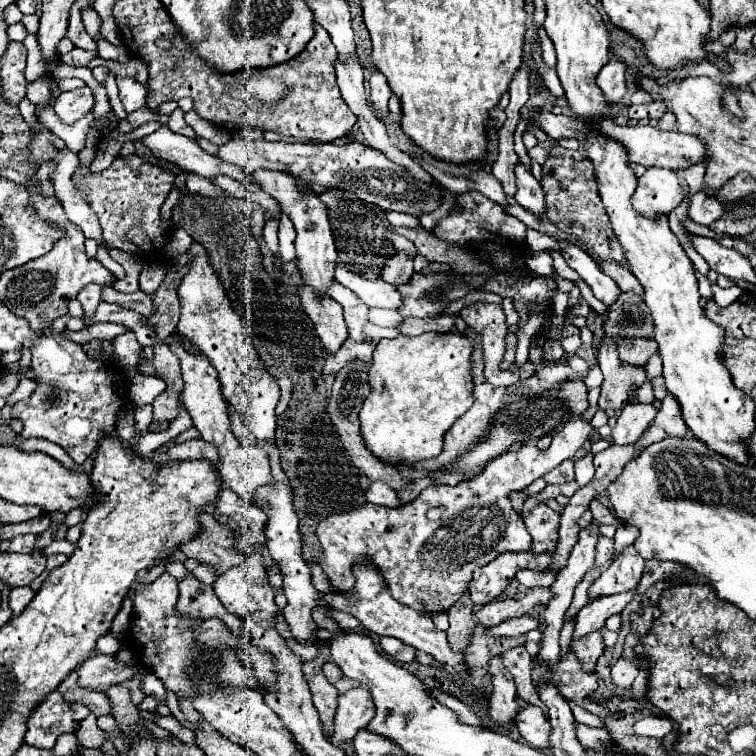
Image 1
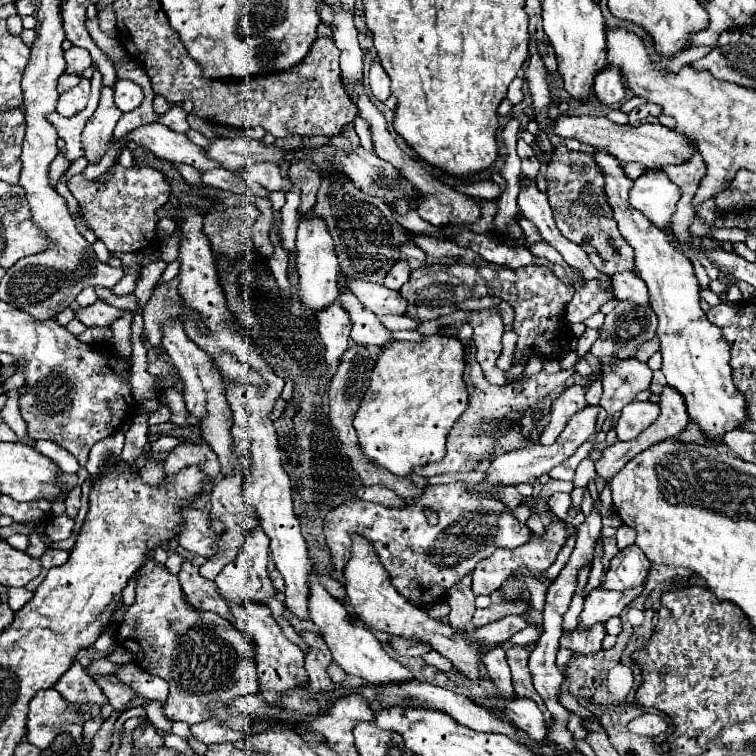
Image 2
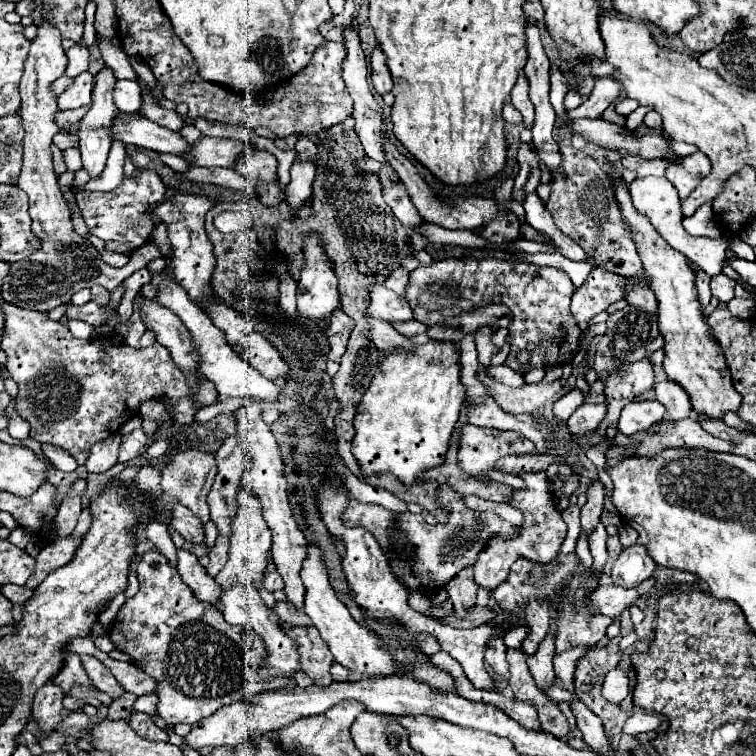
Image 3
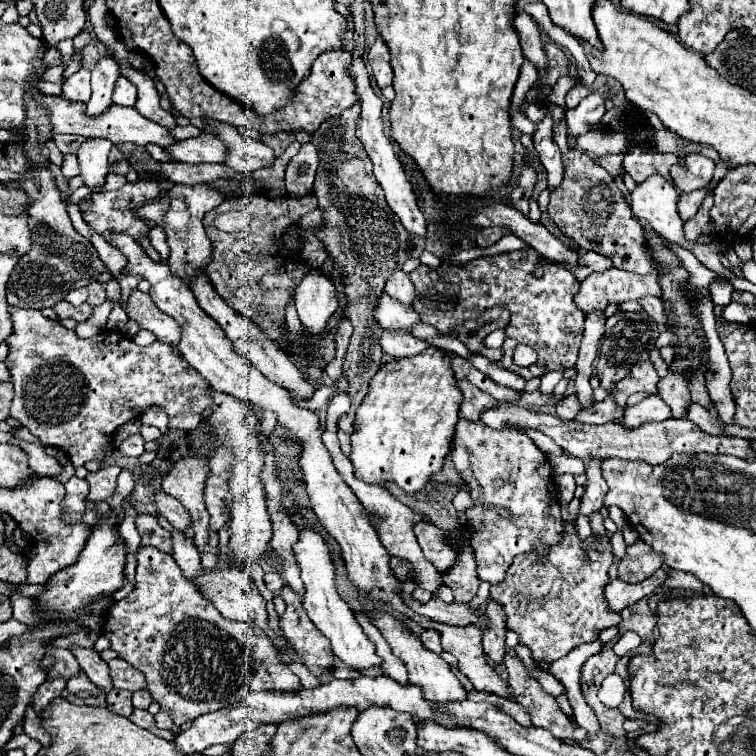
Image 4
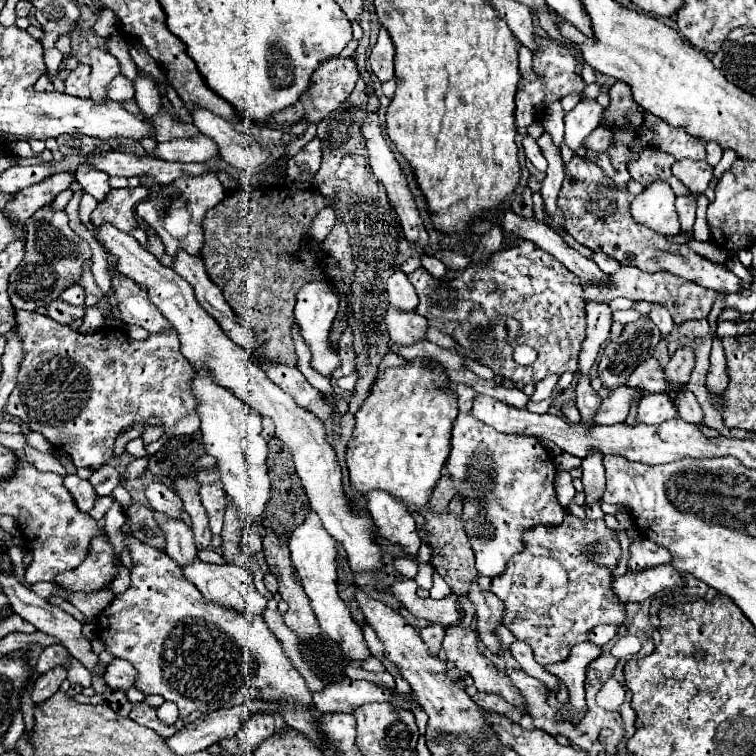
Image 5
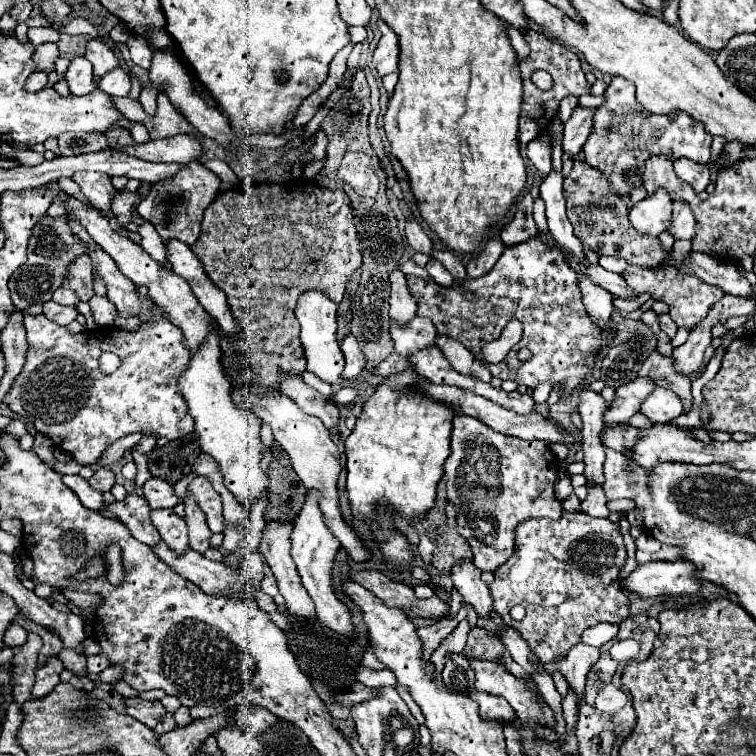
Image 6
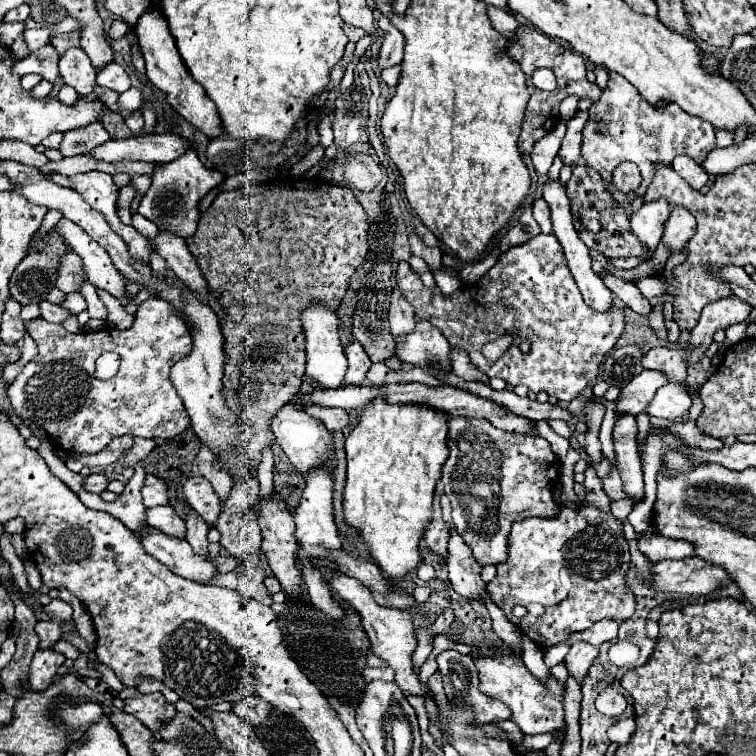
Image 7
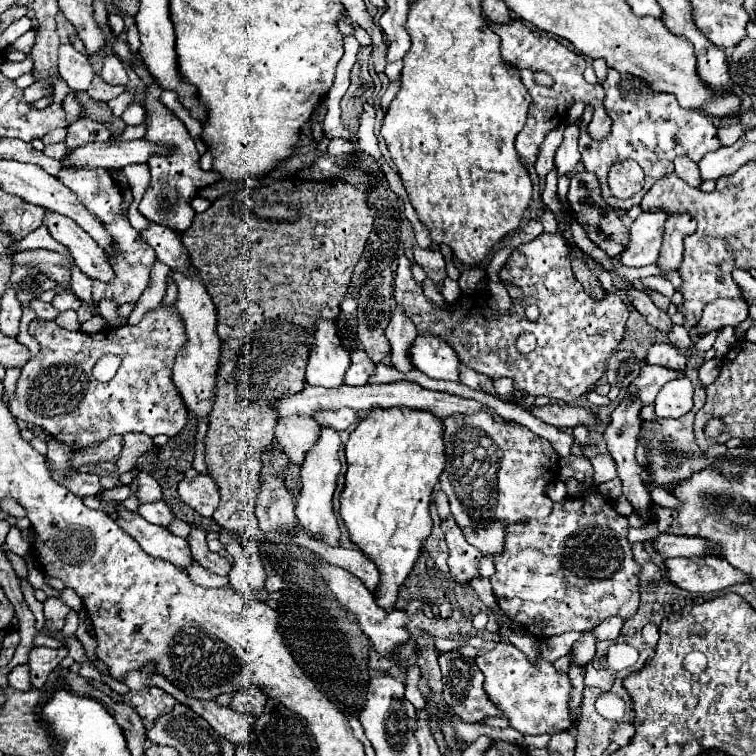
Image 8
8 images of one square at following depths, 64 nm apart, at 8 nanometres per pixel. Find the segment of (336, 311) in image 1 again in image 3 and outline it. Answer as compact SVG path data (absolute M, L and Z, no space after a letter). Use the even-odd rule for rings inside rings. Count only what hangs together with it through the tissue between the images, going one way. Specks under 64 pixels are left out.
M338 308L332 312L330 326L328 326L328 340L330 340L330 352L328 352L328 376L334 378L334 374L340 368L340 358L346 352L346 344L350 338L350 332L354 328L354 322Z

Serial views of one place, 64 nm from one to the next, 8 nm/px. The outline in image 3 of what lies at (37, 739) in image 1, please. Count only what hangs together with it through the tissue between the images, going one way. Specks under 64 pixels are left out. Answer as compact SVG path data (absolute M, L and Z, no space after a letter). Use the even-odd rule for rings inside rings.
M52 680L46 682L34 696L32 704L32 716L40 724L40 730L52 732L56 724L64 718L64 706L62 706L64 690L54 684Z

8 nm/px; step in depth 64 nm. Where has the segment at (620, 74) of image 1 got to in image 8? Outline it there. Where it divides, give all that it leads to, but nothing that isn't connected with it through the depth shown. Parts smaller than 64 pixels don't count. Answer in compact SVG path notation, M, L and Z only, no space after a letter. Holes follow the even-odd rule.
M578 124L568 126L564 132L564 140L556 150L554 156L554 166L558 176L568 176L576 170L580 162L580 152L578 152Z

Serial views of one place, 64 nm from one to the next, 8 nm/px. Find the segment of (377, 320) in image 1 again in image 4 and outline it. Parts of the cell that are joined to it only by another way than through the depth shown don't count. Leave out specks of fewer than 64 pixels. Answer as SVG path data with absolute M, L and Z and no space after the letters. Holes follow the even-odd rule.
M420 322L420 328L416 328L416 332L412 332L416 338L422 338L422 340L430 340L430 338L436 338L436 336L442 336L434 326L430 324L422 324Z

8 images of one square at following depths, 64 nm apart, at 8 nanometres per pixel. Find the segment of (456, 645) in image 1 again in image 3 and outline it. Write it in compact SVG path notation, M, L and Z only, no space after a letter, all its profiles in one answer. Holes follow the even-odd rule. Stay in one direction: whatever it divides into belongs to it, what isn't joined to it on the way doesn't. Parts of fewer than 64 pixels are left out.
M466 566L462 572L458 572L446 586L448 596L454 602L454 610L462 616L466 608L476 604L476 592L478 592L478 584L474 582L474 574L472 574L472 566Z

